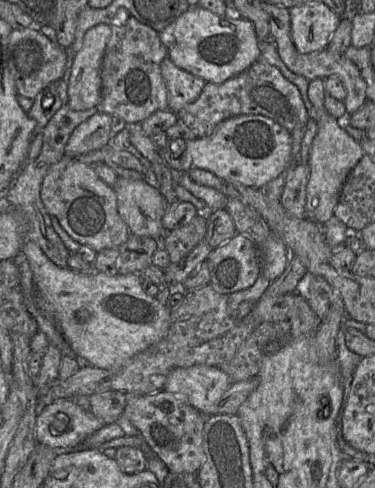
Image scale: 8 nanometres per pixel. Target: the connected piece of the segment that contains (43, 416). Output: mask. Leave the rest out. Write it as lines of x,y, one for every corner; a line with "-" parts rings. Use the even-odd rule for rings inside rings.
73,399
57,400
40,407
36,418
36,443
53,449
80,445
104,424

